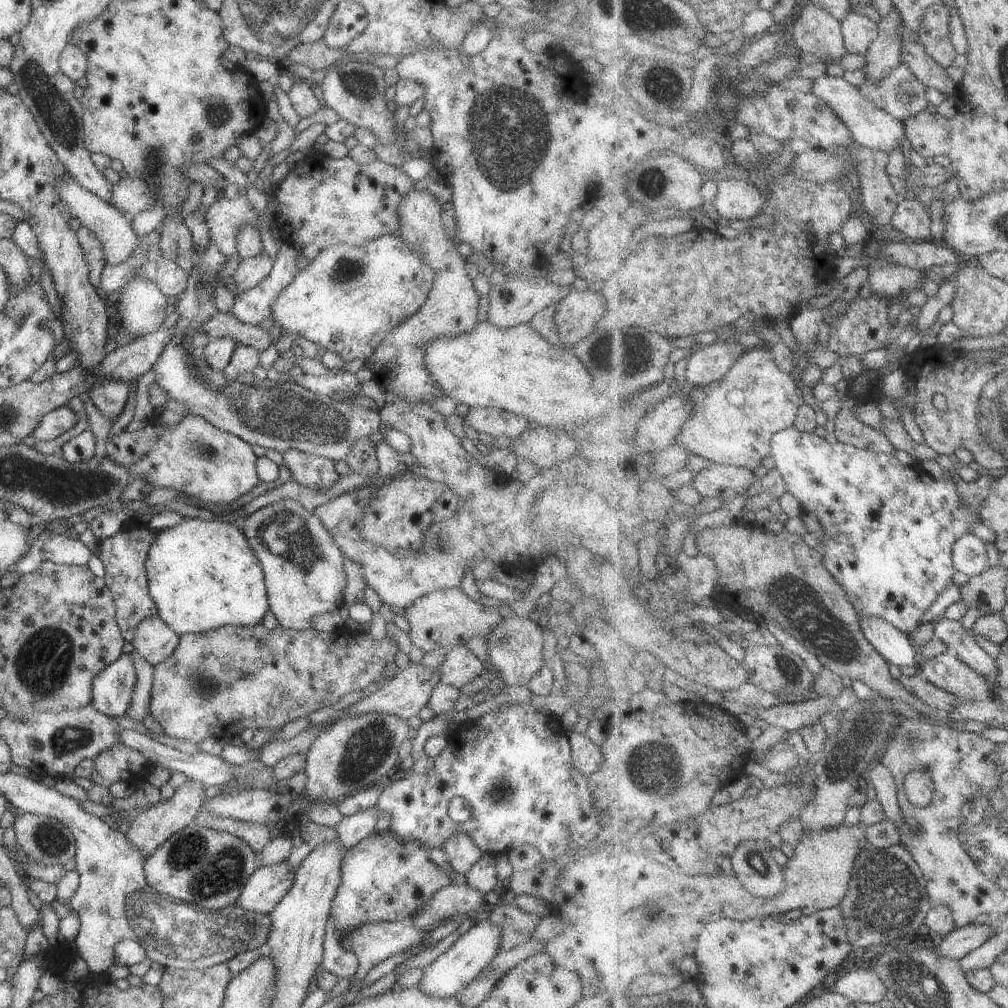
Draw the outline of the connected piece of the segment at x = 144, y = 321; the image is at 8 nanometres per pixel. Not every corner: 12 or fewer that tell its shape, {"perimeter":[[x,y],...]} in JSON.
{"perimeter":[[139,270],[116,303],[118,330],[154,333],[167,299]]}

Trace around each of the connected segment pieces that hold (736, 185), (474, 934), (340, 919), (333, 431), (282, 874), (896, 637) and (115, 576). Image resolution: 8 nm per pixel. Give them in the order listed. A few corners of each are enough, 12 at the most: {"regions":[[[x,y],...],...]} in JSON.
{"regions":[[[718,177],[725,219],[752,222],[766,208],[752,181]],[[474,924],[424,968],[419,990],[454,998],[500,952],[500,928]],[[390,828],[341,863],[336,936],[407,922],[449,886]],[[227,257],[185,263],[180,318],[151,367],[192,415],[250,445],[345,459],[378,410],[274,377],[216,388],[200,329]],[[261,865],[236,905],[268,914],[286,896],[296,868]],[[880,616],[861,618],[868,640],[888,663],[918,667],[918,648]],[[135,525],[99,542],[116,623],[130,645],[157,615],[146,560],[162,530]]]}

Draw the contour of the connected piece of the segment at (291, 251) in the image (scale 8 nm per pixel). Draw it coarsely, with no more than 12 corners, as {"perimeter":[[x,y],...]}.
{"perimeter":[[281,242],[270,275],[237,294],[231,314],[248,325],[269,318],[299,272],[301,246]]}

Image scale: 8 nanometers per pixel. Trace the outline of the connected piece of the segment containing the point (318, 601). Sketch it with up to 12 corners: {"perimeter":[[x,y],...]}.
{"perimeter":[[294,500],[238,527],[280,626],[312,629],[348,584],[344,554]]}

